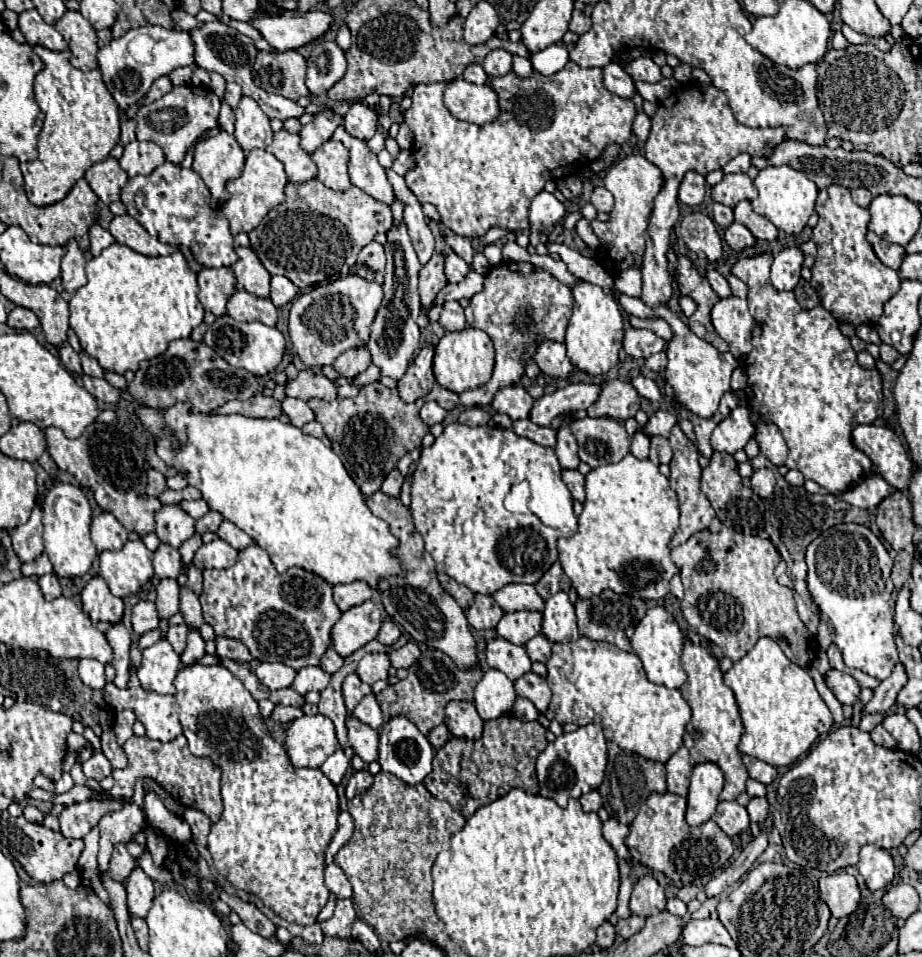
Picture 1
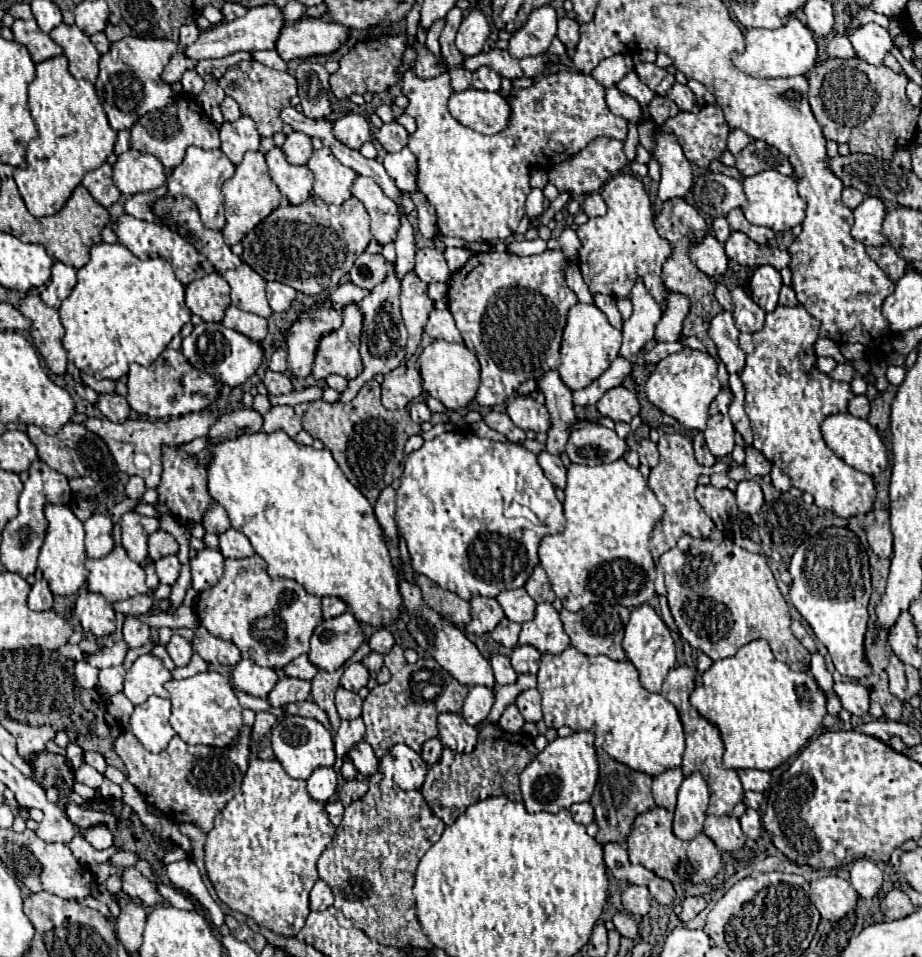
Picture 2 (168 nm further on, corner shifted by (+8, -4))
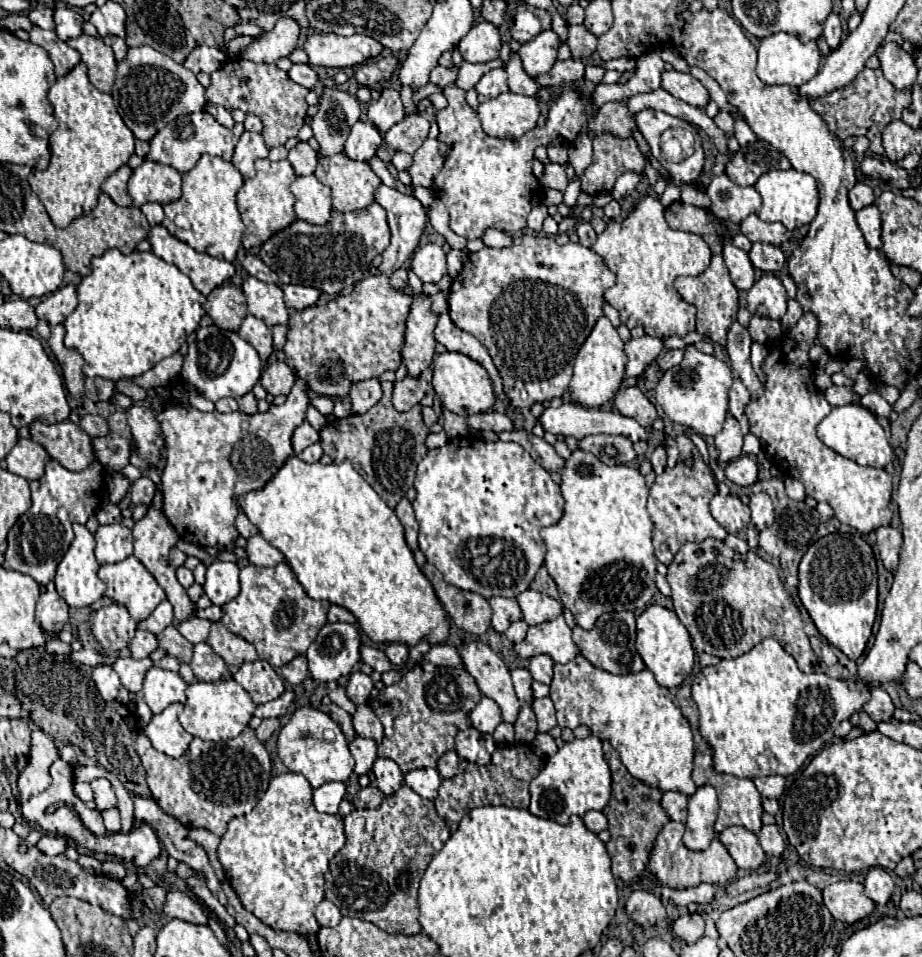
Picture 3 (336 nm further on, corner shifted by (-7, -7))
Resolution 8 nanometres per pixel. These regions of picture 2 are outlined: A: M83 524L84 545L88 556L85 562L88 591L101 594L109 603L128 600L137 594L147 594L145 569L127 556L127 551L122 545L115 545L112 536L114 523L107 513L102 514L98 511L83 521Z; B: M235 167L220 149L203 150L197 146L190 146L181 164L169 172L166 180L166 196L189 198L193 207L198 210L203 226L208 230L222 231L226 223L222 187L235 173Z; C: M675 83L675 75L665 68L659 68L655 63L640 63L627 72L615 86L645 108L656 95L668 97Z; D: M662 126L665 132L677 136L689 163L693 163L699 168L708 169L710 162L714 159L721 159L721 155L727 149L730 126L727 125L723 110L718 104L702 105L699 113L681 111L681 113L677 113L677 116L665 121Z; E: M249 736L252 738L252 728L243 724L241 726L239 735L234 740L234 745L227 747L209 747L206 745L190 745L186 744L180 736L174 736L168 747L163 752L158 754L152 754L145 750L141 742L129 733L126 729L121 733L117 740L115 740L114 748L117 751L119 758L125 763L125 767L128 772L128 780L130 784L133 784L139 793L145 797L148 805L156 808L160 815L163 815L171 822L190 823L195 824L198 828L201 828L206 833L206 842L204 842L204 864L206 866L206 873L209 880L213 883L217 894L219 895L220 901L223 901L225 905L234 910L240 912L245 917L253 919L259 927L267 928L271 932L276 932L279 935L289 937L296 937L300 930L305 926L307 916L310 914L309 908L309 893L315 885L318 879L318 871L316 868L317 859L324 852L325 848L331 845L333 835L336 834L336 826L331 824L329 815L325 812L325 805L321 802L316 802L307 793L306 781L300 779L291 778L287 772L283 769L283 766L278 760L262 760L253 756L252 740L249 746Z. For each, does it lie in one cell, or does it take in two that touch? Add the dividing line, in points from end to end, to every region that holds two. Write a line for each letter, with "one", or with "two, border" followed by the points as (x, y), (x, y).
A: two, border (115, 546), (101, 557), (88, 558)
B: one
C: two, border (634, 68), (638, 77), (656, 94)
D: one
E: two, border (252, 755), (242, 777), (240, 787), (235, 795), (214, 816), (212, 828), (206, 833)

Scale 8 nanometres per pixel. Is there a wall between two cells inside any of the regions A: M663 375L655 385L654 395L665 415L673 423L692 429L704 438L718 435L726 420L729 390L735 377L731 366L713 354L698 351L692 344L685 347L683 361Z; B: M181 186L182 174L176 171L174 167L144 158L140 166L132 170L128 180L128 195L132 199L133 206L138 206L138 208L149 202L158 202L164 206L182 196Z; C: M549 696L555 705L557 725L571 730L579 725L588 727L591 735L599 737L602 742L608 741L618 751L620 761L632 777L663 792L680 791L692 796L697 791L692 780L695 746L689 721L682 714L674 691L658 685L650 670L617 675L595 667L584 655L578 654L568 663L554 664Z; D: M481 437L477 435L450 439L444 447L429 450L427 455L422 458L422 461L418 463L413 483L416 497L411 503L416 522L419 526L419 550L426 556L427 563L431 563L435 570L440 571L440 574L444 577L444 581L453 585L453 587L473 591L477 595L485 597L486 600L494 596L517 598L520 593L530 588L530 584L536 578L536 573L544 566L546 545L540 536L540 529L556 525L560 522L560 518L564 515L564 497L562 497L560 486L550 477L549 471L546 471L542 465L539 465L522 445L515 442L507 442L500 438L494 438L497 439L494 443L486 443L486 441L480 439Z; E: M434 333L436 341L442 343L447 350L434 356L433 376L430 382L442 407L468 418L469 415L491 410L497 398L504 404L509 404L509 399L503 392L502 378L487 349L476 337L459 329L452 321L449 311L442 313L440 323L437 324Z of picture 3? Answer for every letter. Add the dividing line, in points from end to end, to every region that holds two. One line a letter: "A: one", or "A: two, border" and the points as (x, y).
A: one
B: one
C: one
D: one
E: two, border (447, 351), (463, 352), (476, 360), (489, 374), (494, 394), (497, 397)

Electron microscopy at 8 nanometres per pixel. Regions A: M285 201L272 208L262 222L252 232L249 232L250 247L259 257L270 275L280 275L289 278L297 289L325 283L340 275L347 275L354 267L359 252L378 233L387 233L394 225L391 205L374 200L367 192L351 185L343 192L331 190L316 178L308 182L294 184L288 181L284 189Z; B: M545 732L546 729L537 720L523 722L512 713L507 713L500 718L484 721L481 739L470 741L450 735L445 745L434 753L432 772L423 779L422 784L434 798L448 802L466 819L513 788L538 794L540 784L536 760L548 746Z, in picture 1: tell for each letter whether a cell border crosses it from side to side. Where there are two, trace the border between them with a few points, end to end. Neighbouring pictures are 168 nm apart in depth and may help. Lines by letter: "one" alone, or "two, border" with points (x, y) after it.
A: one
B: one

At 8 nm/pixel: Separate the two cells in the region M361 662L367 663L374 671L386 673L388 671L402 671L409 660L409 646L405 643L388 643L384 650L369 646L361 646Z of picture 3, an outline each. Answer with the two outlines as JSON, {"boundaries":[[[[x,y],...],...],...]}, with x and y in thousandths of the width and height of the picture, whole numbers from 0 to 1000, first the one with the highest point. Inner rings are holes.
{"boundaries":[[[[421,672],[416,677],[416,682],[426,695],[441,694],[444,690],[444,675],[439,672]]],[[[393,674],[390,683],[392,692],[398,693],[406,701],[410,701],[413,704],[426,700],[436,701],[438,697],[441,697],[441,694],[426,695],[419,687],[416,679],[414,680],[413,678]]]]}

